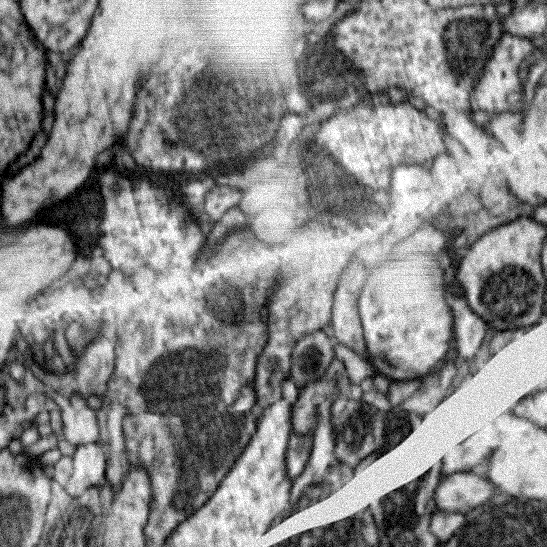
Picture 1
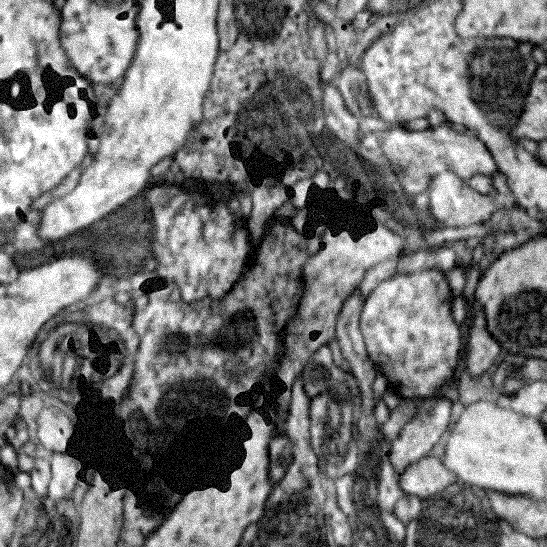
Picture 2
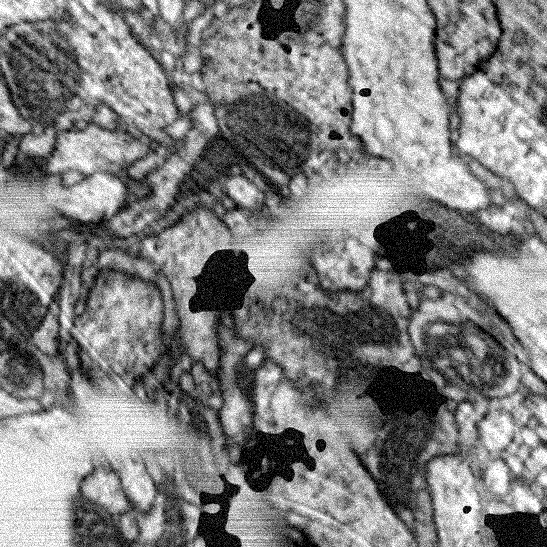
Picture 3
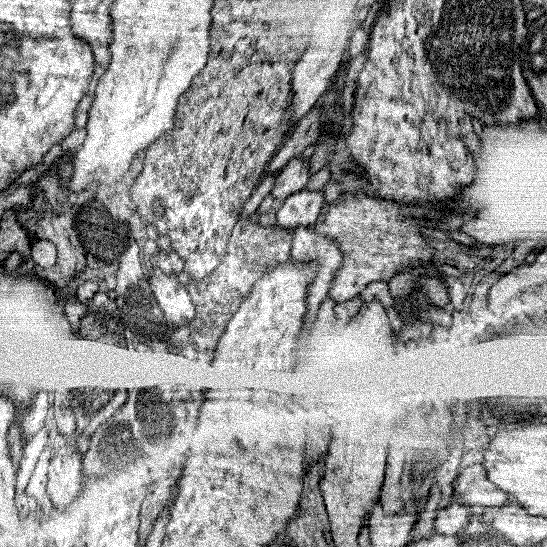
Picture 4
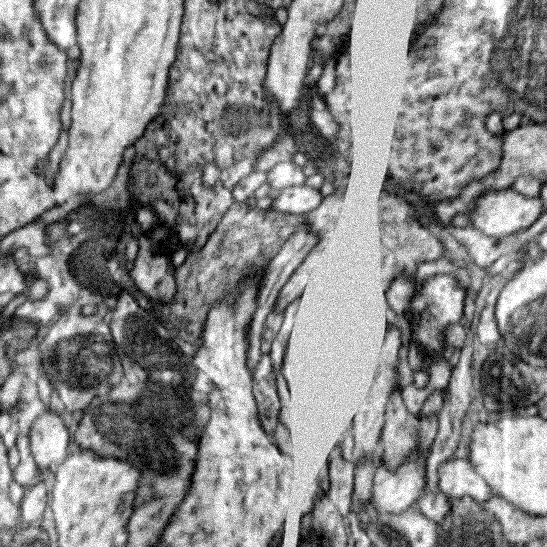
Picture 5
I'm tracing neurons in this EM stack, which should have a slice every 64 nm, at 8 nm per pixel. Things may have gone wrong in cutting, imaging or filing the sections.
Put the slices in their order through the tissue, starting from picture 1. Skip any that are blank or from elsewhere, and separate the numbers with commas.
1, 2, 3, 5, 4

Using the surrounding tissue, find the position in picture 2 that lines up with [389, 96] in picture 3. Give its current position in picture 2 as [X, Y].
[174, 97]

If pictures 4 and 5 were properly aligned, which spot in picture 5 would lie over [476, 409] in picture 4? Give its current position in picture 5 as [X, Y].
[470, 397]

